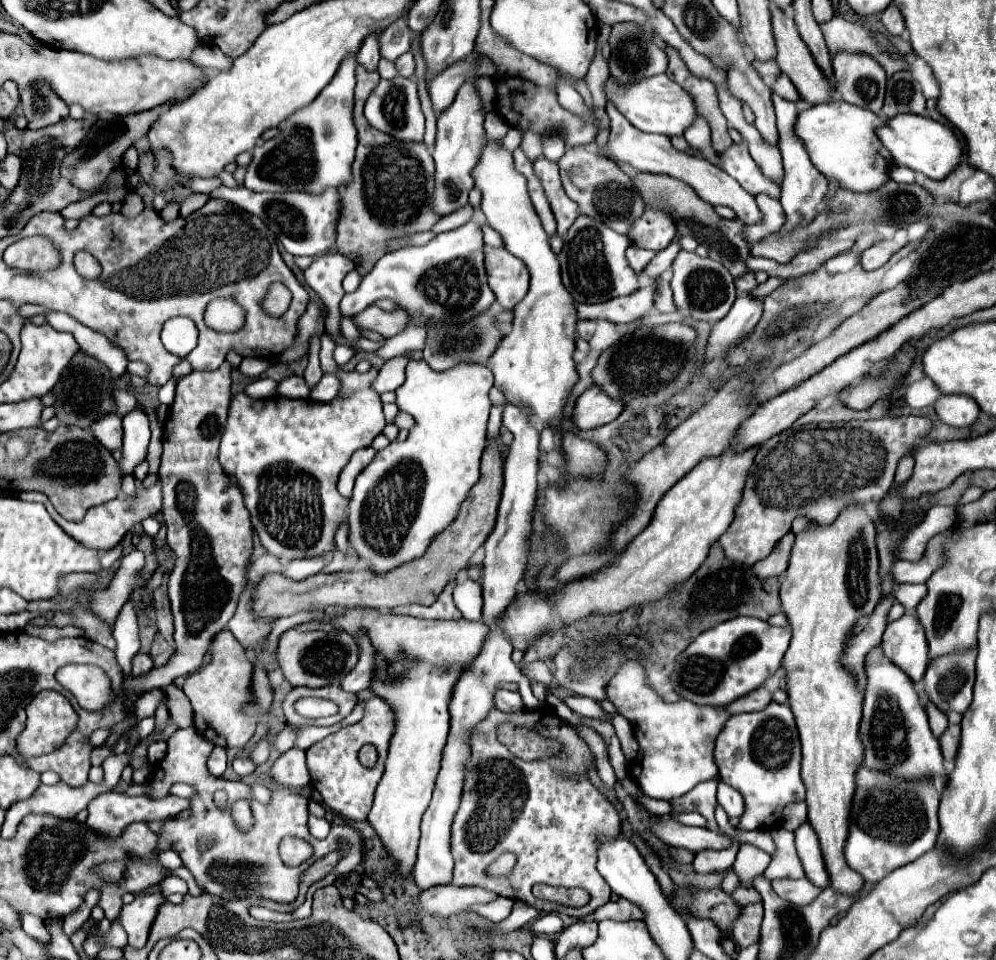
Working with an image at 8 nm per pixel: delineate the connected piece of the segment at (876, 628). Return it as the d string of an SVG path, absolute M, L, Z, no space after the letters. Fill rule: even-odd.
M887 596L885 600L881 600L877 604L873 614L869 616L867 626L847 642L845 652L841 656L841 664L845 666L847 672L853 672L853 678L857 680L857 686L861 690L865 688L865 682L867 682L865 658L873 648L877 648L881 644L881 636L883 636L885 626L887 626L885 616L887 616L891 604L893 604L893 596Z

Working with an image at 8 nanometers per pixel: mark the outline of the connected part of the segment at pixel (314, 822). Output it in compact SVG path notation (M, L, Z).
M309 816L308 818L308 829L315 838L323 840L329 830L331 830L331 824L325 820L325 818L315 818L315 816Z

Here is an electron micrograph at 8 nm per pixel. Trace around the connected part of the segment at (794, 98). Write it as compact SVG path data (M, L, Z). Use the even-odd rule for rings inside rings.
M783 74L777 76L777 82L773 84L773 92L783 96L785 100L791 100L791 102L799 102L801 100L801 96L799 96L797 88L793 86L793 82L787 76L783 76Z

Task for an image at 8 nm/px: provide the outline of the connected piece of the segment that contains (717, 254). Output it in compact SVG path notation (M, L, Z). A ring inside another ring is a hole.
M637 172L633 176L633 184L639 190L645 206L651 208L659 208L665 210L673 216L677 232L681 236L695 236L699 244L707 246L711 252L709 256L717 262L723 262L727 266L727 270L737 278L747 274L749 270L745 268L745 256L749 256L749 242L743 236L743 222L741 220L725 220L721 216L715 214L713 206L707 204L705 200L701 200L697 196L697 192L693 192L691 186L687 186L685 182L673 178L673 176L661 176L661 174L651 174L651 172Z

